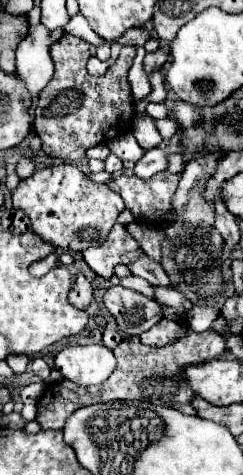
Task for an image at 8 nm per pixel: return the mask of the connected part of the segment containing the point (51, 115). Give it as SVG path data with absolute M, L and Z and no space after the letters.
M66 34L52 44L50 56L54 60L56 72L52 82L38 94L34 110L34 132L40 136L42 150L48 156L60 158L64 162L78 160L84 158L84 152L90 146L102 144L130 130L134 108L126 72L132 66L134 54L134 46L124 46L122 54L114 64L110 64L104 76L90 76L86 70L90 44L86 40Z

